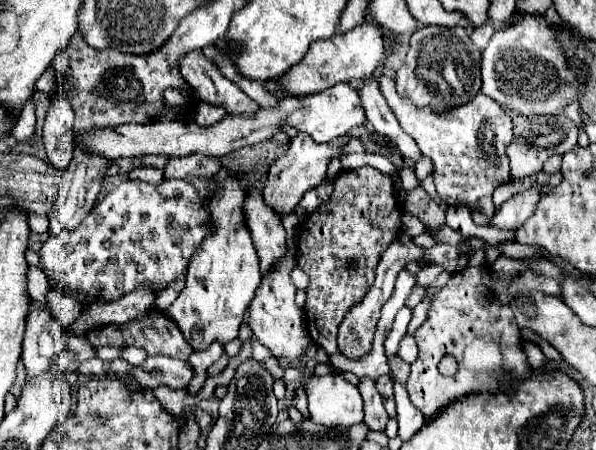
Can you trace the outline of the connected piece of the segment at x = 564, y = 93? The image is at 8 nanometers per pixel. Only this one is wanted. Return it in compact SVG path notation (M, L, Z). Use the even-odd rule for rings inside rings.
M519 16L517 22L505 30L493 34L491 42L483 50L481 92L493 98L501 108L517 112L523 118L537 114L563 114L565 106L579 98L575 76L563 60L561 46L555 42L559 26L545 16Z

